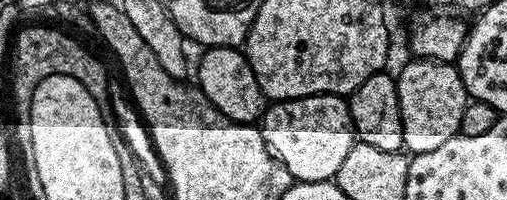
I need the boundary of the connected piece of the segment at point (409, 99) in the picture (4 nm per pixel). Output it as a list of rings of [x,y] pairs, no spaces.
[[[409,59],[402,67],[401,74],[396,74],[395,80],[403,123],[403,143],[410,154],[435,151],[435,147],[443,147],[447,139],[458,136],[467,94],[456,64]]]

